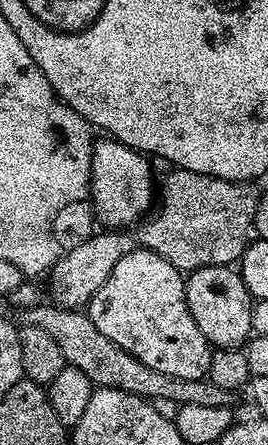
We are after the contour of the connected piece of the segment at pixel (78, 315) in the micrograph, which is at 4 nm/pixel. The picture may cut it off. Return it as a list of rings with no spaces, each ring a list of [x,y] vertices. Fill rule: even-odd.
[[[42,304],[24,311],[24,325],[43,328],[54,338],[55,344],[59,344],[59,352],[68,365],[79,368],[96,387],[115,388],[127,393],[139,395],[148,400],[168,398],[181,405],[198,404],[207,407],[229,406],[233,398],[232,393],[220,388],[208,378],[195,380],[183,380],[182,377],[168,376],[163,372],[156,372],[147,364],[143,364],[137,357],[115,344],[99,331],[88,313],[80,309],[69,310],[65,306],[56,304]]]

